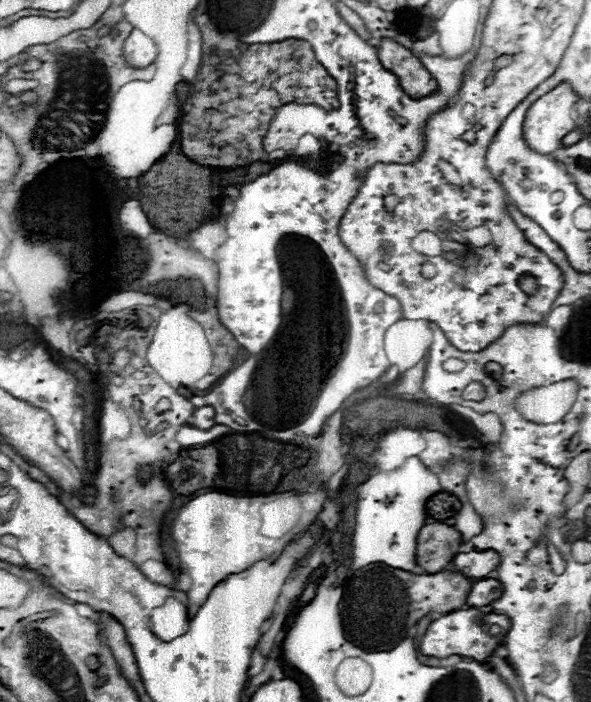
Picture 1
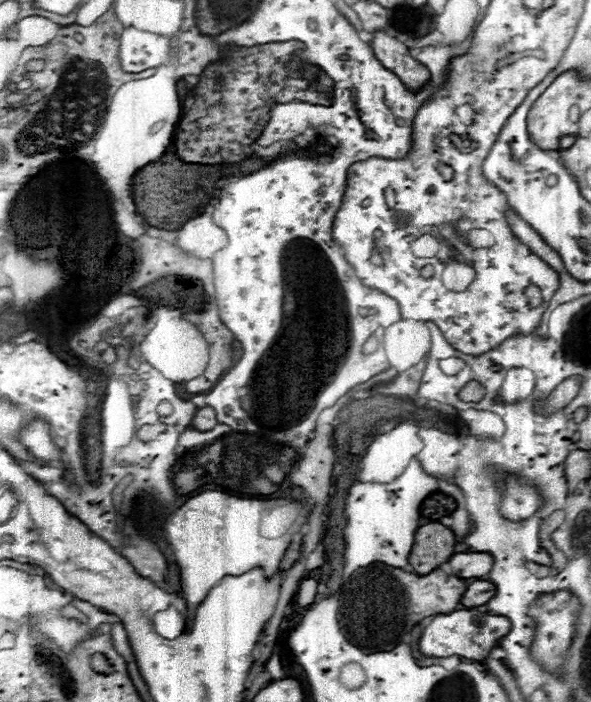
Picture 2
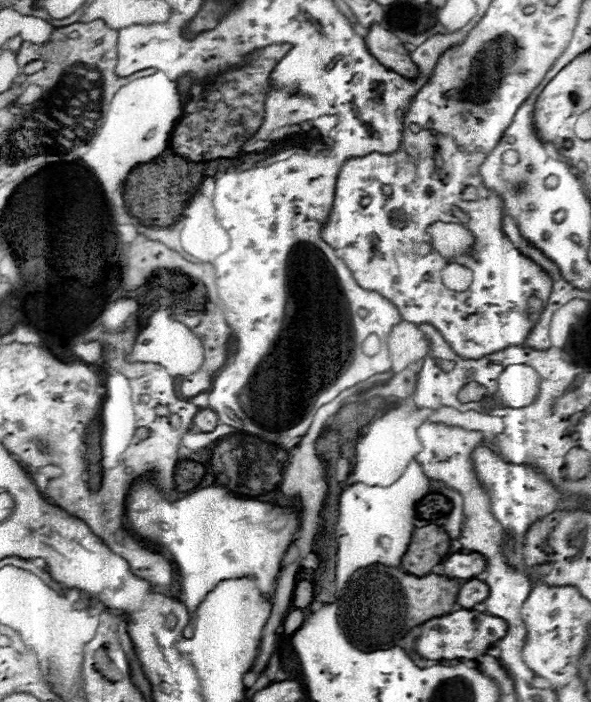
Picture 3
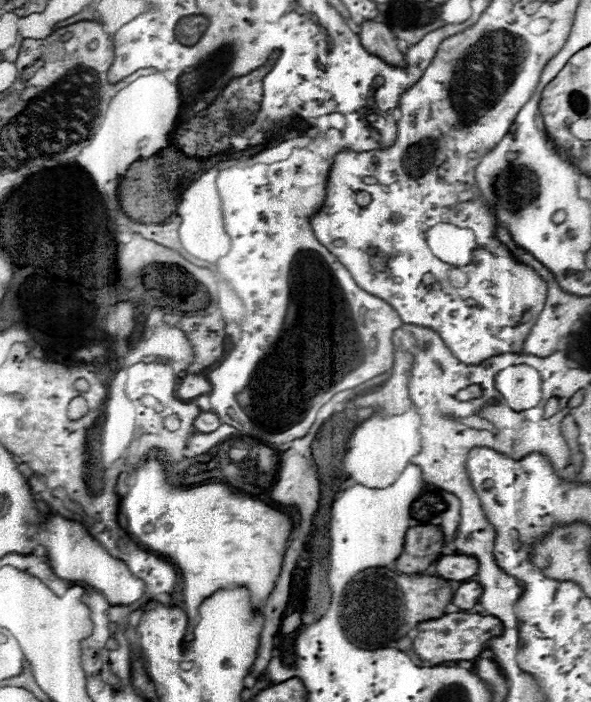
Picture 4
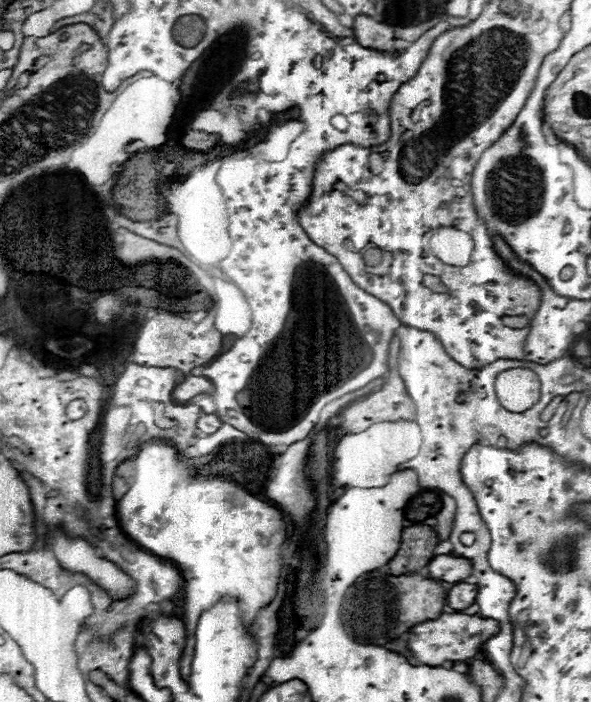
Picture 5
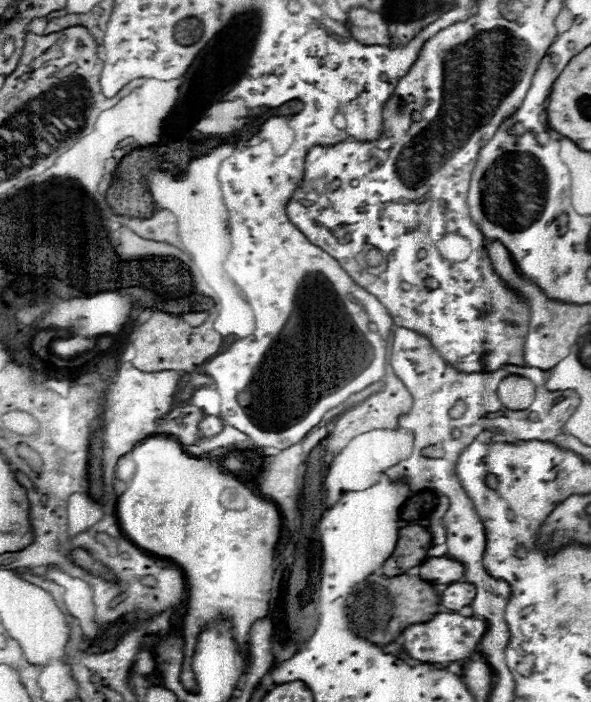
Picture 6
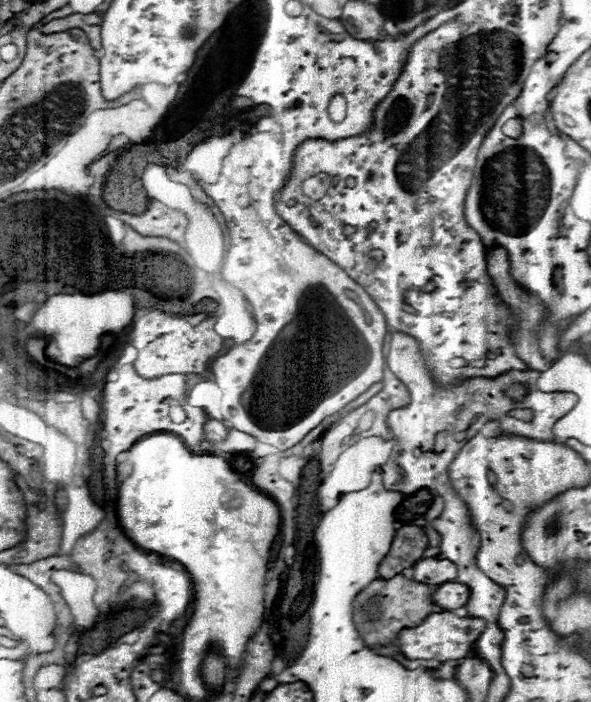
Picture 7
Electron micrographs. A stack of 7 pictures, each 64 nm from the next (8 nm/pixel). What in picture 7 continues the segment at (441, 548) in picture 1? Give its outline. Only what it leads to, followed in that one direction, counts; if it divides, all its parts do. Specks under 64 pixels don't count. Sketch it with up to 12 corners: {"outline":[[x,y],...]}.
{"outline":[[420,526],[396,530],[390,552],[378,566],[392,578],[414,566],[428,548]]}

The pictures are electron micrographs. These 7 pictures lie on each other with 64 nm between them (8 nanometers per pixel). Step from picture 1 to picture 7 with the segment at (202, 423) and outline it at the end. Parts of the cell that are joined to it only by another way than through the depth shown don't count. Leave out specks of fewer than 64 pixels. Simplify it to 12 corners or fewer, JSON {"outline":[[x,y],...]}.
{"outline":[[218,420],[204,424],[208,442],[218,444],[228,436],[228,428]]}

